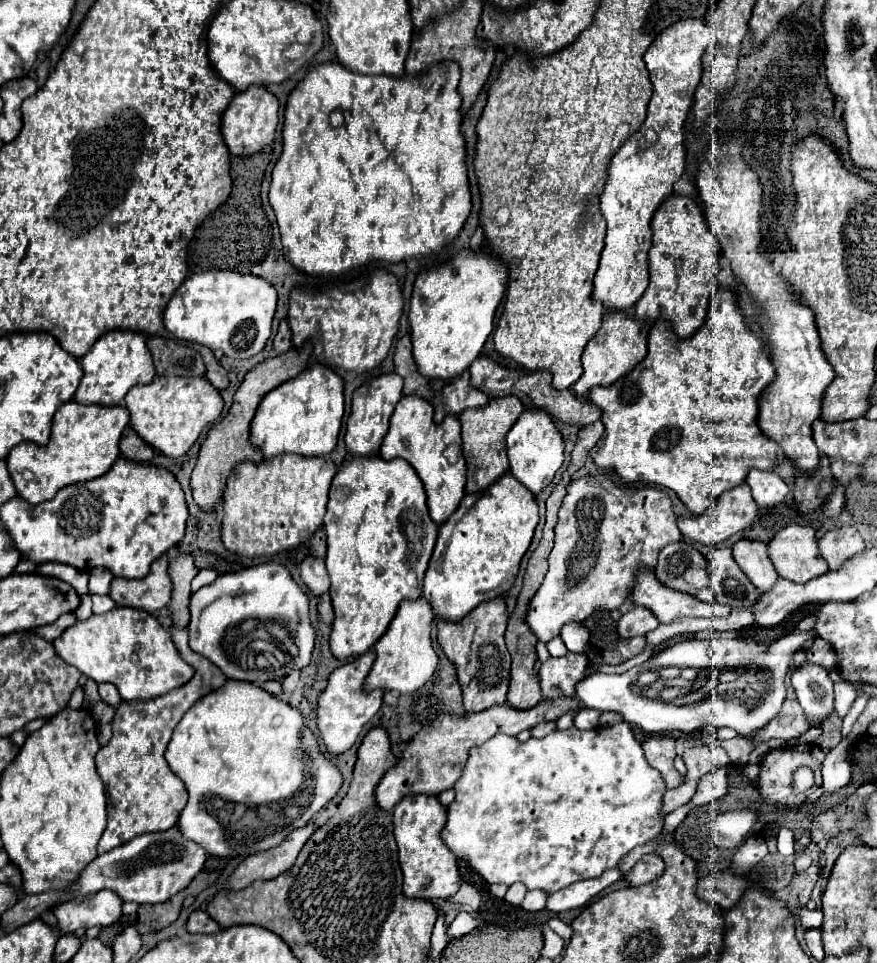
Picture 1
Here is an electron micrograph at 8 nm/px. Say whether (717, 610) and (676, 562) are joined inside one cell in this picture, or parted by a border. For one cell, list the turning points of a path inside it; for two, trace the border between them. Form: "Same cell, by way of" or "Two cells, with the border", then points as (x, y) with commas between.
Two cells, with the border (674, 590), (679, 590), (679, 592), (686, 592), (691, 596), (695, 596), (695, 598), (699, 598), (699, 600), (703, 600), (703, 602), (716, 603)

